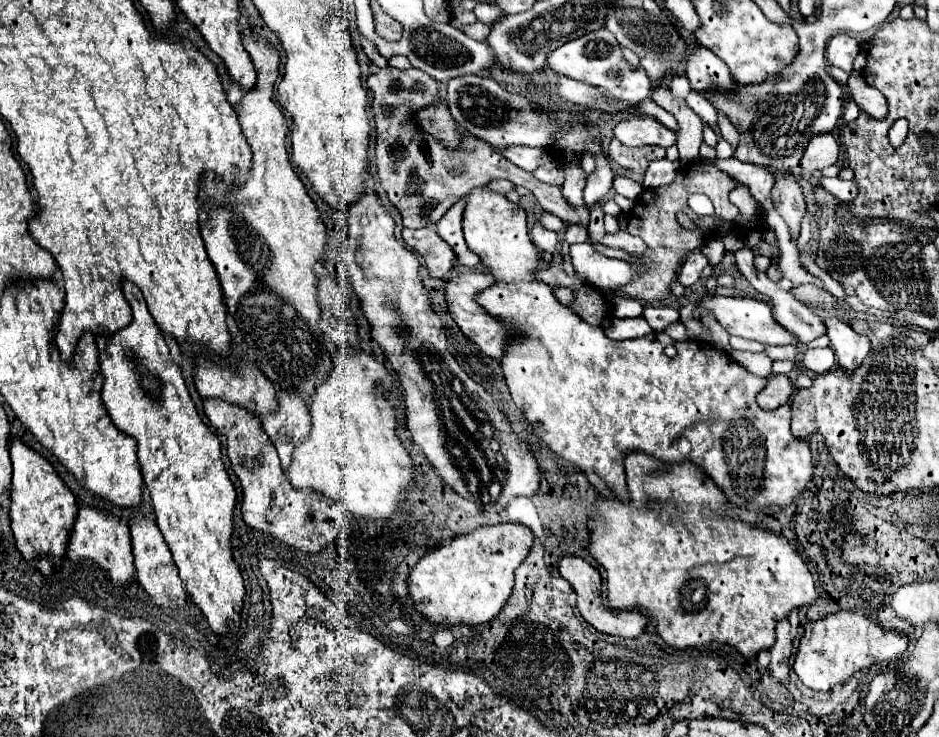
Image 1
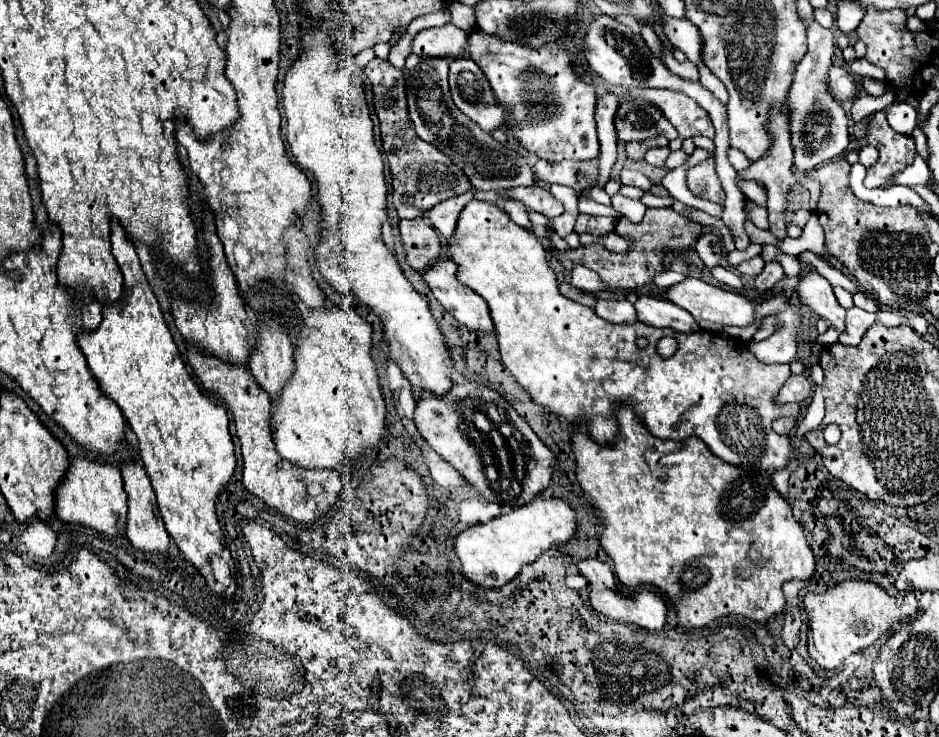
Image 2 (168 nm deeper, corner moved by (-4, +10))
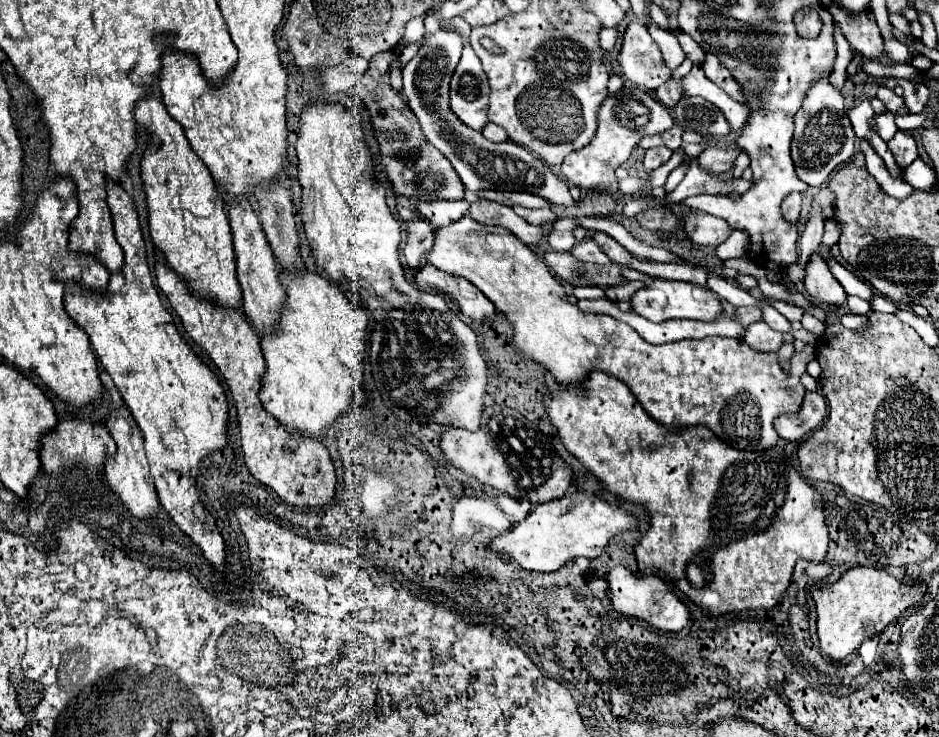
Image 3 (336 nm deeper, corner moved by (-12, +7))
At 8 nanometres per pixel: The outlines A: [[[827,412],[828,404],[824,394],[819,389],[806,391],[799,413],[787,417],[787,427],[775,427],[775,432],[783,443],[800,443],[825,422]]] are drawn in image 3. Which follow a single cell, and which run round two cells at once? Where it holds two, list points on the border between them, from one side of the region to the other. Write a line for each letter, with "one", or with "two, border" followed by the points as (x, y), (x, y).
A: one

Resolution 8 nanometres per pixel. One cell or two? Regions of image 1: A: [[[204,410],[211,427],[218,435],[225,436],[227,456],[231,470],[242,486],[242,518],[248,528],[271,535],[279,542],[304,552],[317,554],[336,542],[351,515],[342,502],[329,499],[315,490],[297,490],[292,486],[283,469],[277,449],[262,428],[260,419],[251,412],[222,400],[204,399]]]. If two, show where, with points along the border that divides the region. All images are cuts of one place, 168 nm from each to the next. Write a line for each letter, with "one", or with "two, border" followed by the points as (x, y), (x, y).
A: one

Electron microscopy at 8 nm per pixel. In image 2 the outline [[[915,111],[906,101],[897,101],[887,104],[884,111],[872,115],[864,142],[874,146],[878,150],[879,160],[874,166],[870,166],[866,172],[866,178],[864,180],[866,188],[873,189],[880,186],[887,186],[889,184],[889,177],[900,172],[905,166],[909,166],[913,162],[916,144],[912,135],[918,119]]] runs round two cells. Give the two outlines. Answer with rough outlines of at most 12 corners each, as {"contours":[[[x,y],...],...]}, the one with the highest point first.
{"contours":[[[906,101],[884,108],[889,126],[913,135],[918,119]],[[884,111],[872,115],[864,142],[879,152],[866,188],[914,160],[912,136],[895,132]]]}

